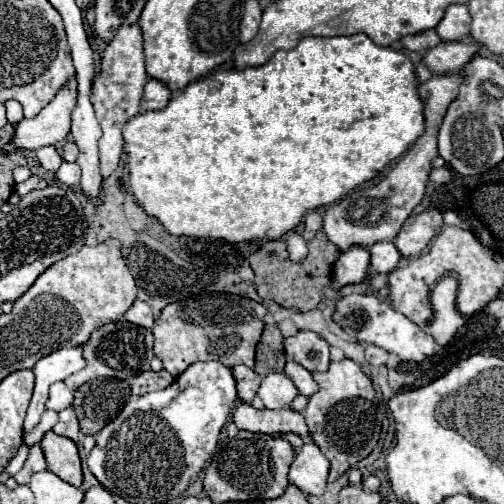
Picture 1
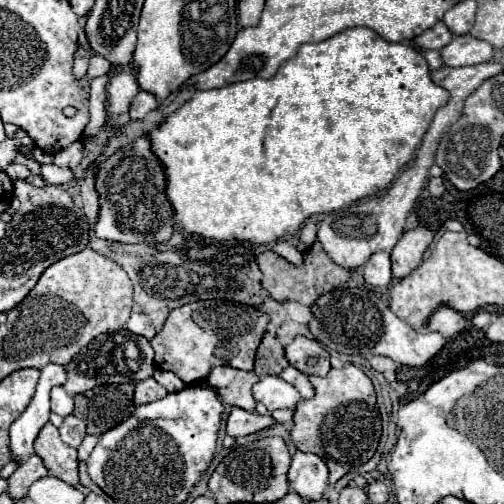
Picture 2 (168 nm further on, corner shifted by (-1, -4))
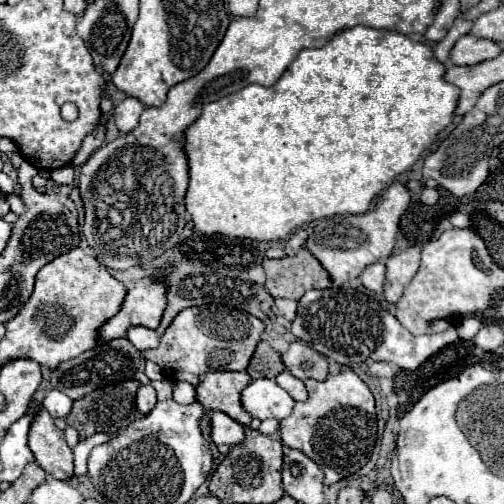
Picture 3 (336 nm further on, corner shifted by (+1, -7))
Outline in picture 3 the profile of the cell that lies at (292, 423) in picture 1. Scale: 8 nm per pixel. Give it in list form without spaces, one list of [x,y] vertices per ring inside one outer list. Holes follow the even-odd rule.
[[[222,411],[210,415],[210,437],[216,445],[238,445],[244,439],[244,427]]]

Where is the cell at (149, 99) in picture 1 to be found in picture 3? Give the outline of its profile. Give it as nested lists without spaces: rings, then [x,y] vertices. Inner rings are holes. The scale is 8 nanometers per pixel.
[[[126,97],[122,103],[118,103],[112,117],[120,133],[130,133],[138,125],[142,111],[144,111],[144,105],[134,97]]]

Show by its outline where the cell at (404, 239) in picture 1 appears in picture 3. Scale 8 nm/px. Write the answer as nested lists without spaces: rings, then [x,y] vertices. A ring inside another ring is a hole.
[[[412,245],[406,251],[386,259],[386,285],[384,297],[388,303],[396,303],[402,297],[404,287],[412,281],[420,265],[420,247]]]

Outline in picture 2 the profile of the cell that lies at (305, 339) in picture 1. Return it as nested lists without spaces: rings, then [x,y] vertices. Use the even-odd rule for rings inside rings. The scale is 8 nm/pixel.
[[[296,336],[294,342],[286,346],[286,358],[290,366],[298,368],[304,374],[326,376],[330,370],[330,356],[324,346],[314,338]]]

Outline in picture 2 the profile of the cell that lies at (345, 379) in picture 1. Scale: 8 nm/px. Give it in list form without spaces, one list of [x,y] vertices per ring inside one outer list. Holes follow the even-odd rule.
[[[354,364],[332,368],[324,378],[310,376],[316,396],[302,400],[294,412],[292,442],[302,452],[320,456],[330,470],[330,484],[336,484],[344,474],[368,462],[378,446],[382,420],[376,410],[376,394],[372,380]]]

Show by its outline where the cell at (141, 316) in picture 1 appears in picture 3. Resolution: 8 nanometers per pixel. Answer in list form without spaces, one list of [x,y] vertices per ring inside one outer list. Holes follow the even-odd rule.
[[[130,327],[126,339],[138,349],[138,351],[146,351],[146,349],[156,349],[158,347],[158,335],[152,329],[146,327]]]

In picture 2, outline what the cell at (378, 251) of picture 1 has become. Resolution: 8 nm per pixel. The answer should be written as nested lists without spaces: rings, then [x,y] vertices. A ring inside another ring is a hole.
[[[376,252],[364,264],[364,278],[370,286],[388,286],[392,282],[392,262],[388,252]]]

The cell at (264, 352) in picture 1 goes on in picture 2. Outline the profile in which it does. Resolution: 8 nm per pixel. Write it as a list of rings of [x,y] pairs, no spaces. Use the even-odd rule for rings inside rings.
[[[264,334],[262,344],[258,346],[256,352],[256,364],[254,372],[258,376],[268,376],[268,374],[280,374],[288,366],[288,360],[284,356],[284,346],[278,342],[274,334]]]

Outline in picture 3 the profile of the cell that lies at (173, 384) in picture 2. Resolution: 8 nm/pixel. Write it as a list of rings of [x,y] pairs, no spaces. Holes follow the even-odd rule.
[[[176,381],[174,383],[174,401],[182,403],[182,405],[190,405],[190,403],[196,403],[196,391],[190,383],[184,383],[184,381]]]

